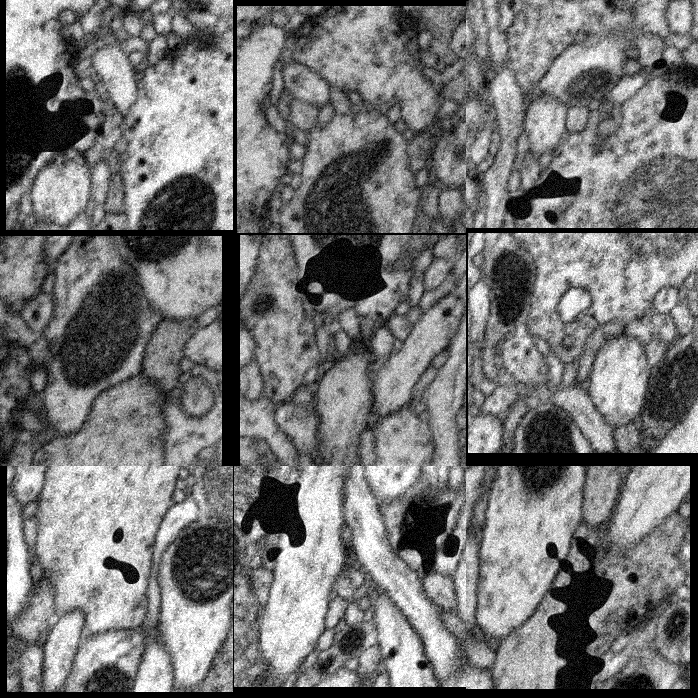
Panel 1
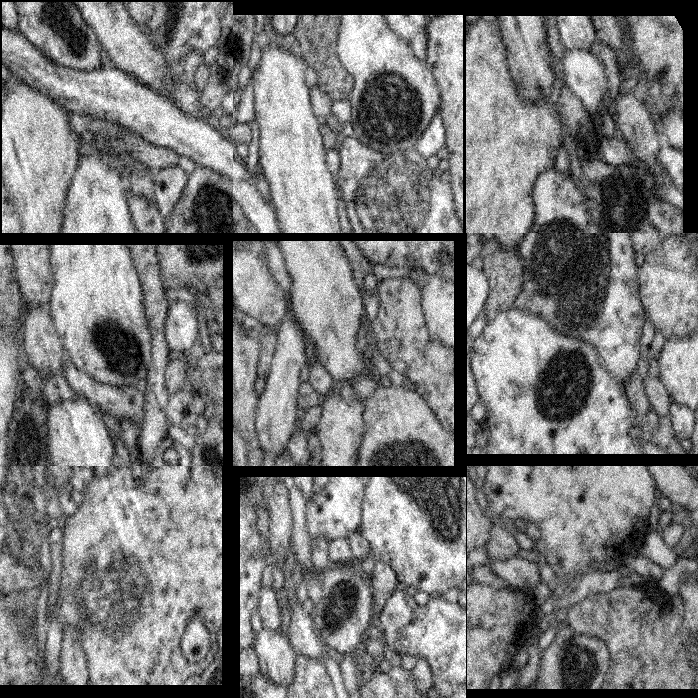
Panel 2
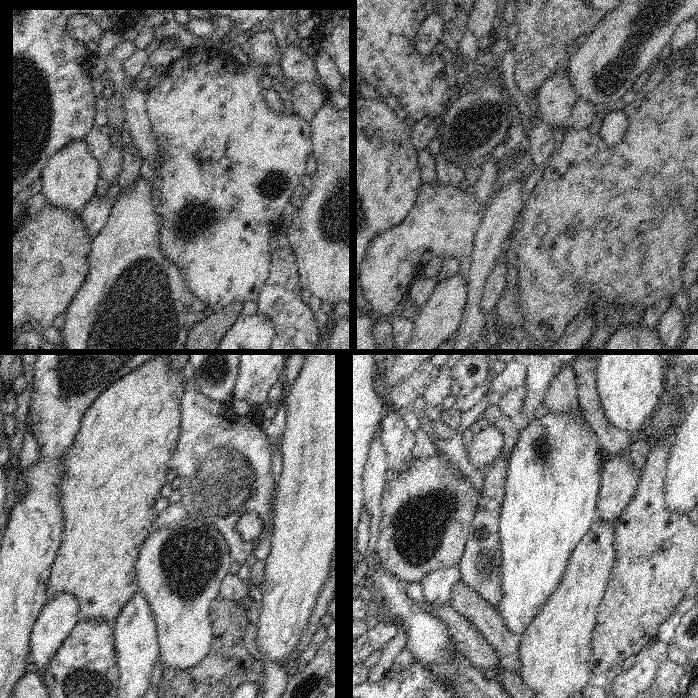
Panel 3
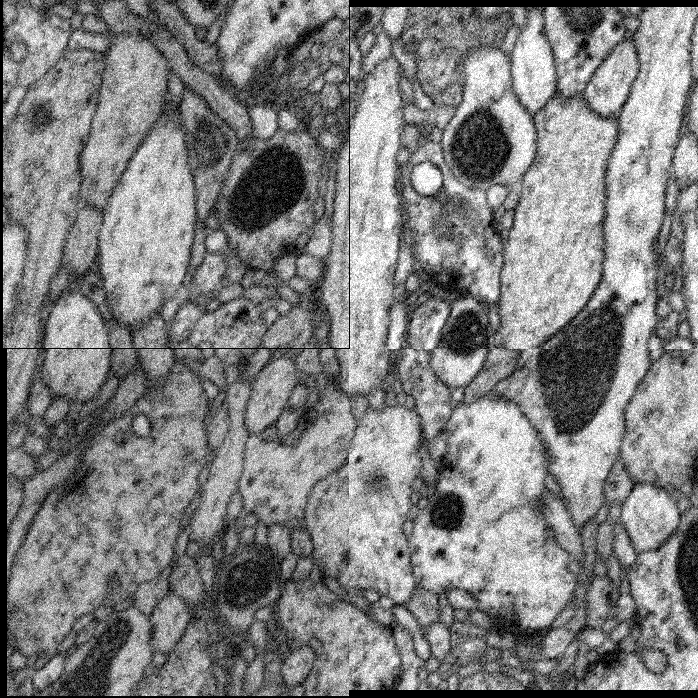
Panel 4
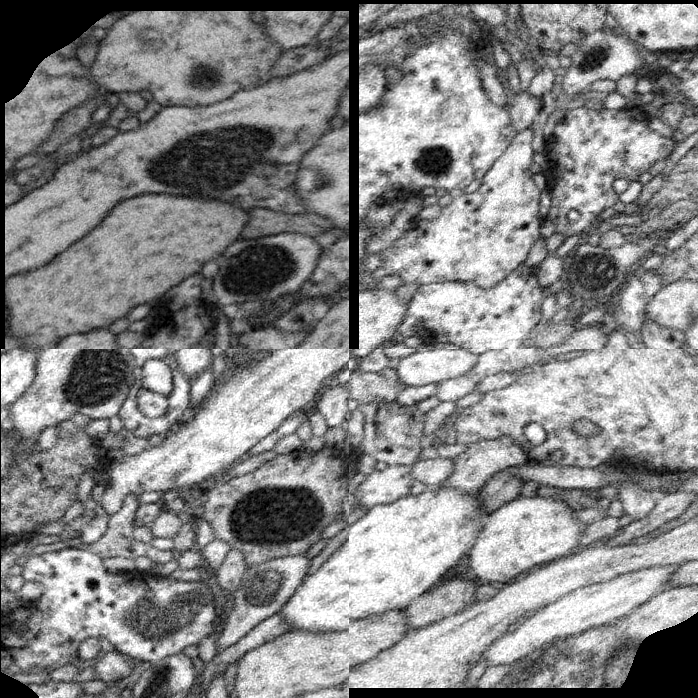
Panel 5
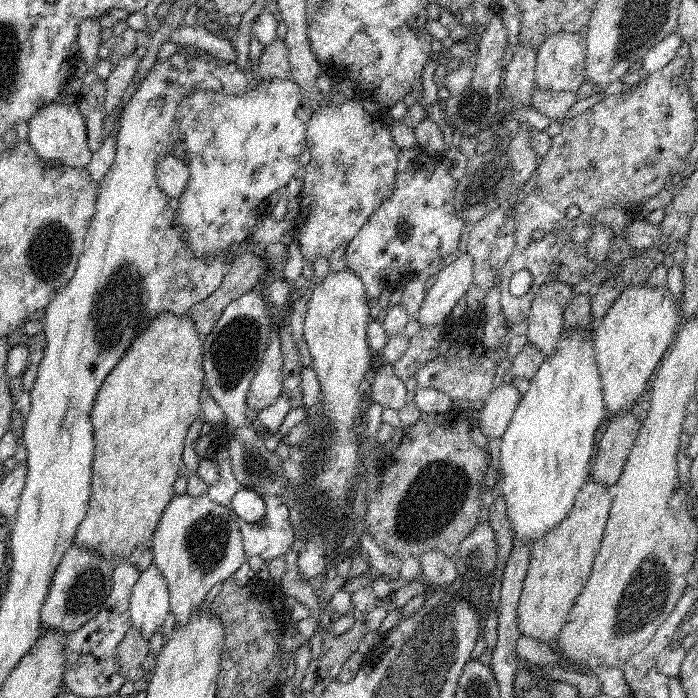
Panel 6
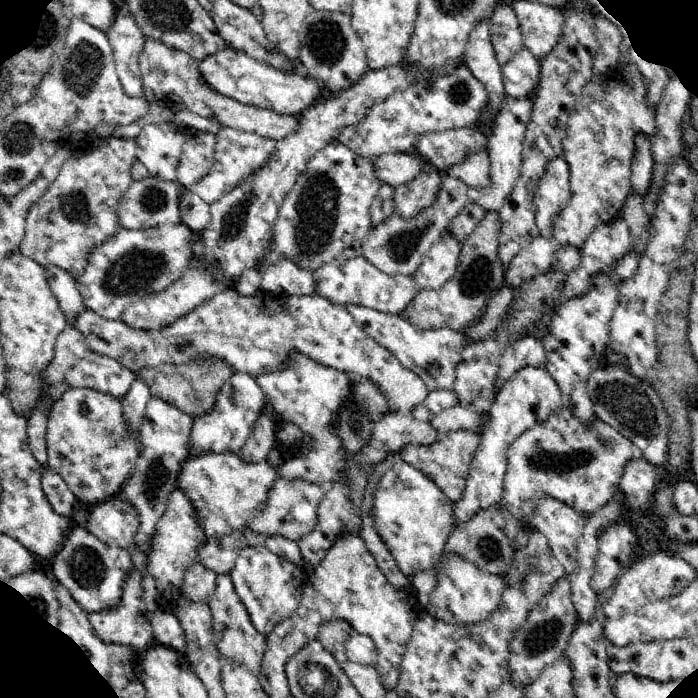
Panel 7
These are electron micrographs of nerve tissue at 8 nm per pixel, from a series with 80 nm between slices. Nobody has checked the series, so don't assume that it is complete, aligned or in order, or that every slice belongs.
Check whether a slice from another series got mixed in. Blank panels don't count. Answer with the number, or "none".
7

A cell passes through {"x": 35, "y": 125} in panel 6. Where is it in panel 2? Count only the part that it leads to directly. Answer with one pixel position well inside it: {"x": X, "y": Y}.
{"x": 687, "y": 369}

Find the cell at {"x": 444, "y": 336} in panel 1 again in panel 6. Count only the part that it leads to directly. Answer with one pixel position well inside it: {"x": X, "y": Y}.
{"x": 456, "y": 279}

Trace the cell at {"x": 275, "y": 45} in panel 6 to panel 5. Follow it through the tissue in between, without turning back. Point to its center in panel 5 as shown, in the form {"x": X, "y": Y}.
{"x": 524, "y": 111}

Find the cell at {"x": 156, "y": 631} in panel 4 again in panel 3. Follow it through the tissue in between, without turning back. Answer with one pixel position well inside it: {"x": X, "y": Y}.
{"x": 556, "y": 98}

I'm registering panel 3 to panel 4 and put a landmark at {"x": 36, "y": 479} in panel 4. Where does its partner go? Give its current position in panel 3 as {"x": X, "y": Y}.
{"x": 682, "y": 234}

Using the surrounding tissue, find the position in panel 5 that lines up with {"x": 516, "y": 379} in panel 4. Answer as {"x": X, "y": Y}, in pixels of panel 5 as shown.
{"x": 262, "y": 199}

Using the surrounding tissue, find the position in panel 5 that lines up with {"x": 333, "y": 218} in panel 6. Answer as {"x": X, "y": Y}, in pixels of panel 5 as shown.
{"x": 446, "y": 250}

